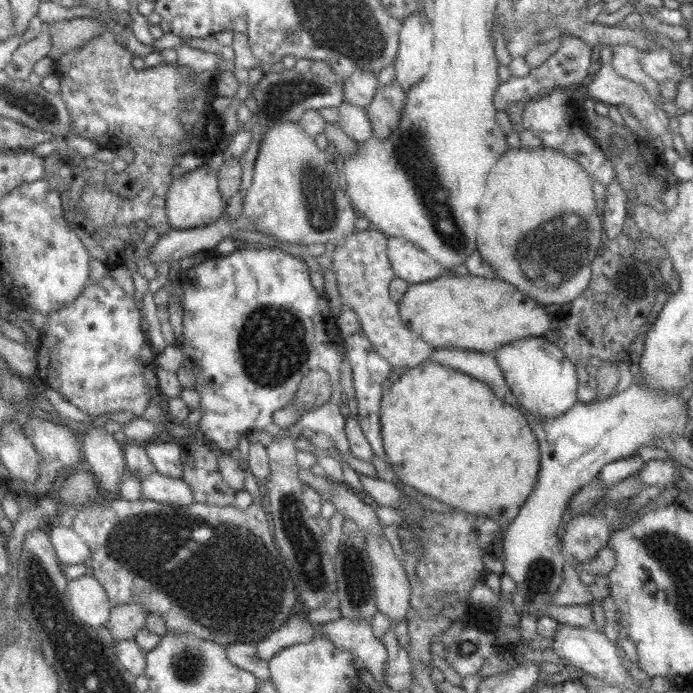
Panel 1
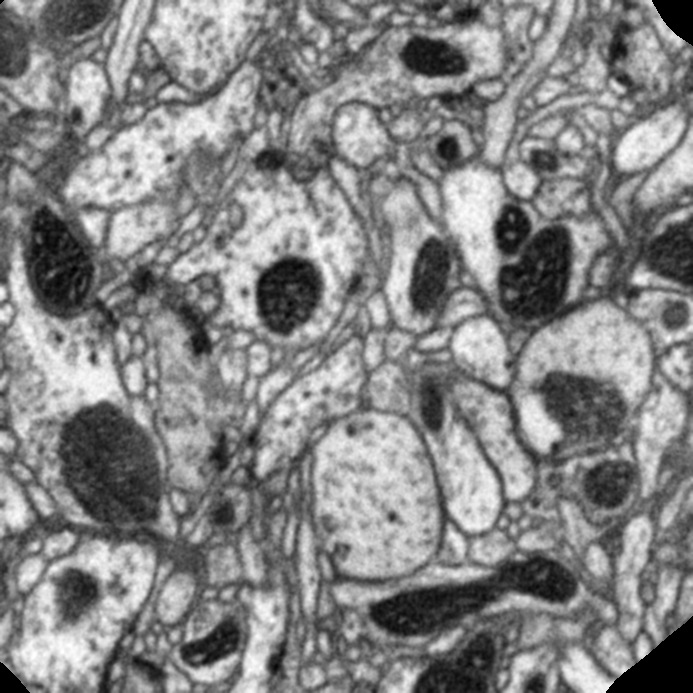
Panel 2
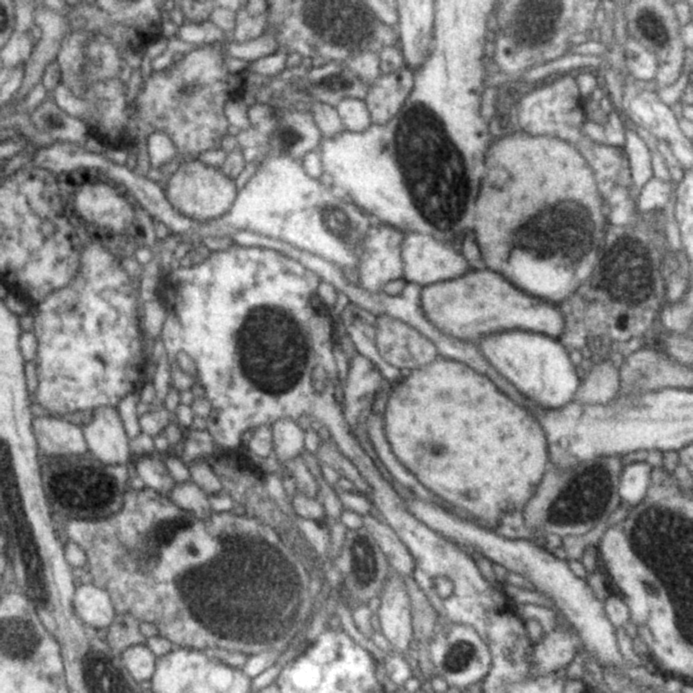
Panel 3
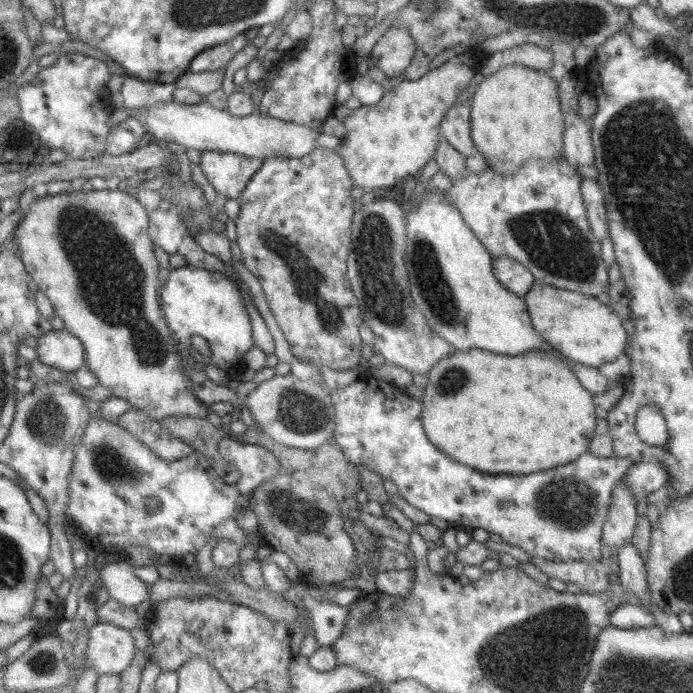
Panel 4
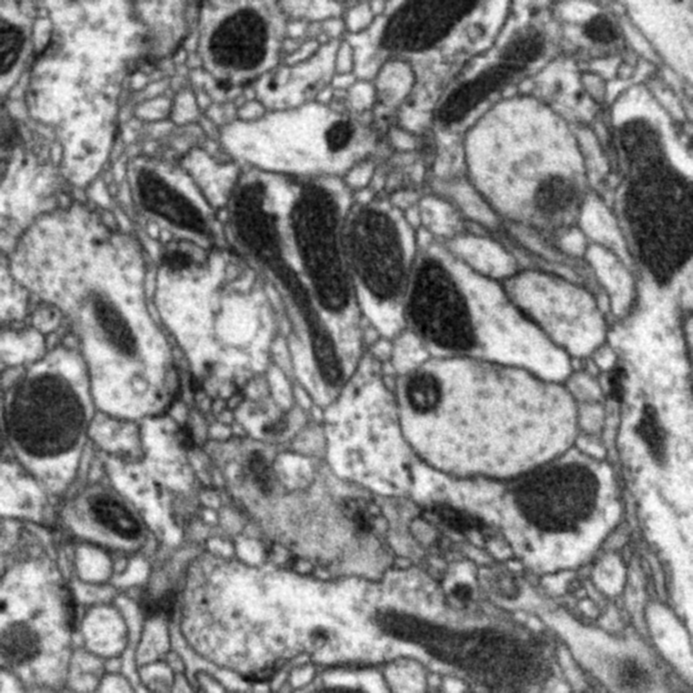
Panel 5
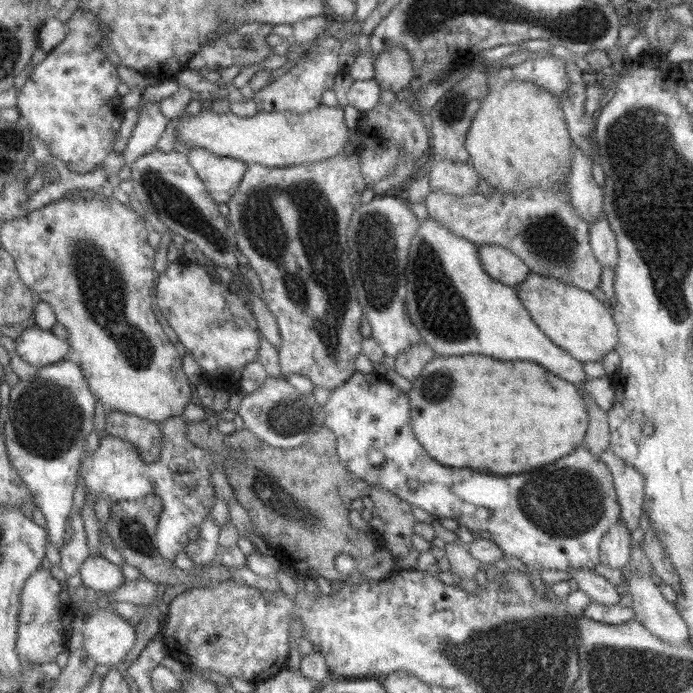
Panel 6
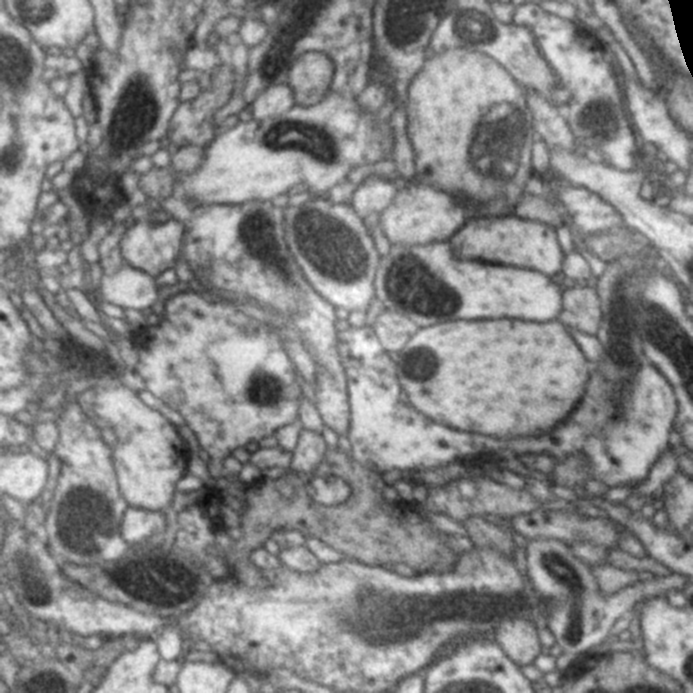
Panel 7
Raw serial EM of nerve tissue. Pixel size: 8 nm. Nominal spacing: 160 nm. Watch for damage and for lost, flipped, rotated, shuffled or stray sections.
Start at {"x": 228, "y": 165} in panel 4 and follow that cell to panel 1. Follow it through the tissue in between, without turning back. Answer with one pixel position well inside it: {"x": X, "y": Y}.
{"x": 193, "y": 200}

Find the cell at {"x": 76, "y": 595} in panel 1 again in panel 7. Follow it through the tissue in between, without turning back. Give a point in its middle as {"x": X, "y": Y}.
{"x": 202, "y": 687}

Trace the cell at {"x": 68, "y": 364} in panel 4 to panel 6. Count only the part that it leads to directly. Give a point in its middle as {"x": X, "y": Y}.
{"x": 37, "y": 346}

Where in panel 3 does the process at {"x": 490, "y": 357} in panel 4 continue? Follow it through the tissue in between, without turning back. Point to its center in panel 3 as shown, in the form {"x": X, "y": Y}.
{"x": 463, "y": 439}

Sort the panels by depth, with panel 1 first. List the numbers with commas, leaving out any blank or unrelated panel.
1, 3, 2, 7, 5, 6, 4

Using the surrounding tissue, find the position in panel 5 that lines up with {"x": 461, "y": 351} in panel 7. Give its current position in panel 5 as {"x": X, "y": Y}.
{"x": 460, "y": 394}

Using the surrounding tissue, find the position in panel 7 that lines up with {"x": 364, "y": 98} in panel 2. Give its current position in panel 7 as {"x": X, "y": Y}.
{"x": 120, "y": 235}

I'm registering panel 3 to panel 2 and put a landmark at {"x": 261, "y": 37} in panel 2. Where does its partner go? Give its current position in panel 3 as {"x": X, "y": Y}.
{"x": 68, "y": 187}

